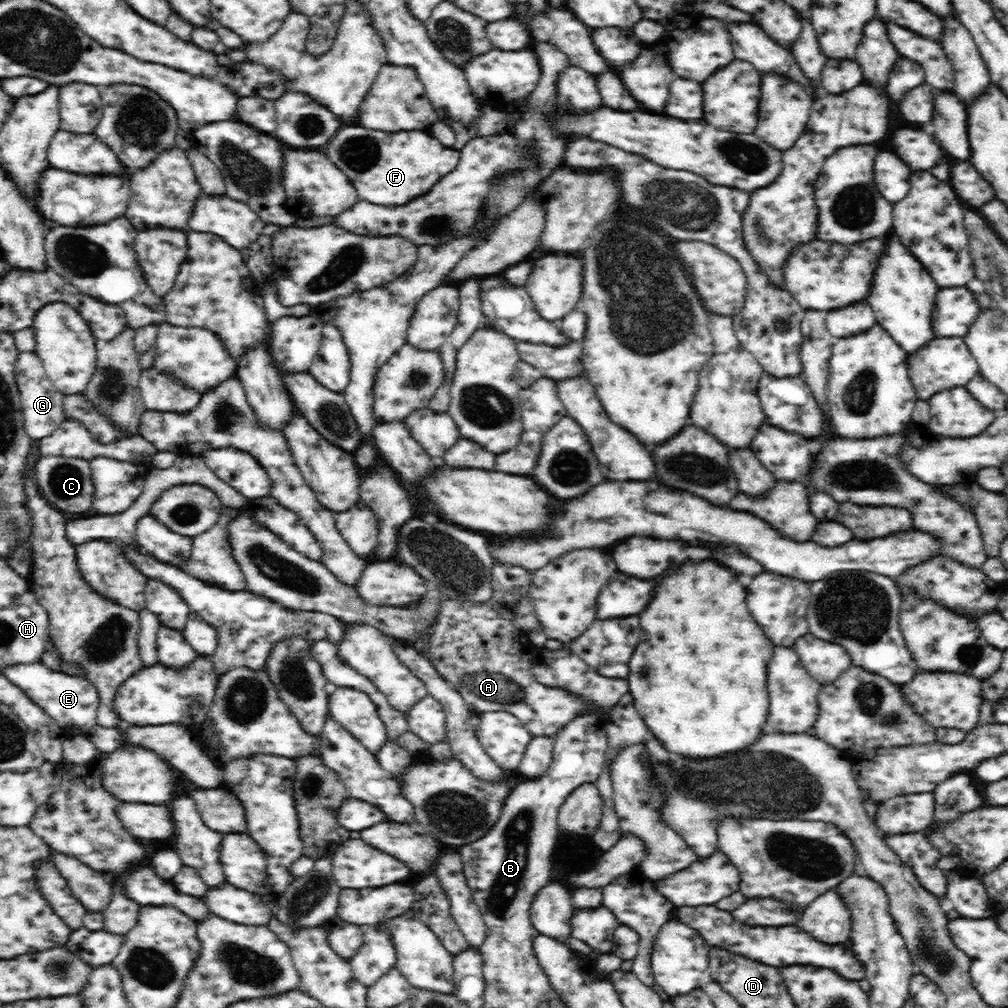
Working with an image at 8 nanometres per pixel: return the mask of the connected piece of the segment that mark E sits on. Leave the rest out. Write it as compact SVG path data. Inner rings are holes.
M15 664L2 670L6 678L18 688L21 688L28 698L35 701L45 713L57 722L60 729L74 728L74 734L86 734L96 728L97 711L99 710L99 692L95 685L83 676L52 670L45 664Z

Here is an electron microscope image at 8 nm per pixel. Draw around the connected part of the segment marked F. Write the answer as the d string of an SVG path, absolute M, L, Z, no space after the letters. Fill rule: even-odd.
M346 126L330 140L330 144L326 146L326 156L351 180L362 200L368 200L372 204L402 206L426 194L432 188L432 184L440 180L440 176L452 172L459 163L460 151L445 147L427 130L376 132L362 126Z

